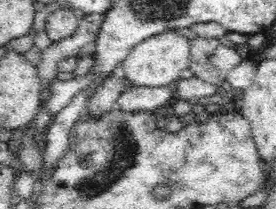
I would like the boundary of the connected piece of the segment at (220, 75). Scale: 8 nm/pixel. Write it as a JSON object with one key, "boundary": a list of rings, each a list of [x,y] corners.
{"boundary":[[[196,38],[190,41],[190,63],[187,75],[220,86],[228,73],[243,60],[236,49],[218,40]]]}

